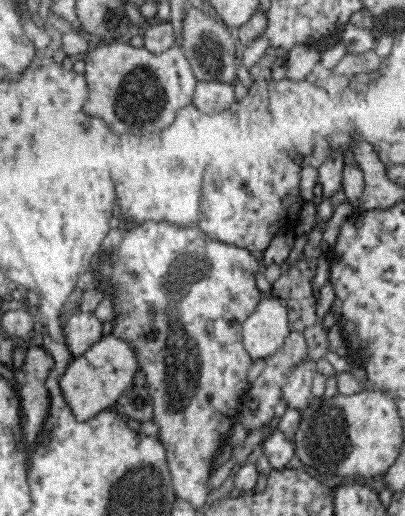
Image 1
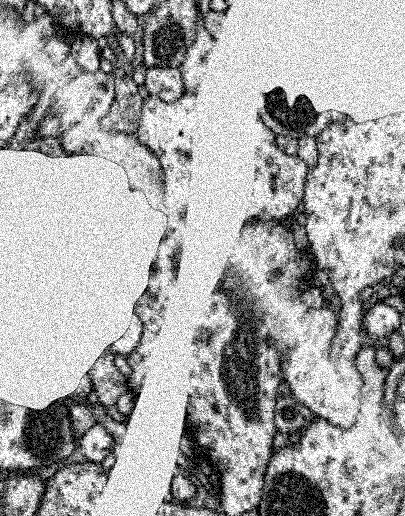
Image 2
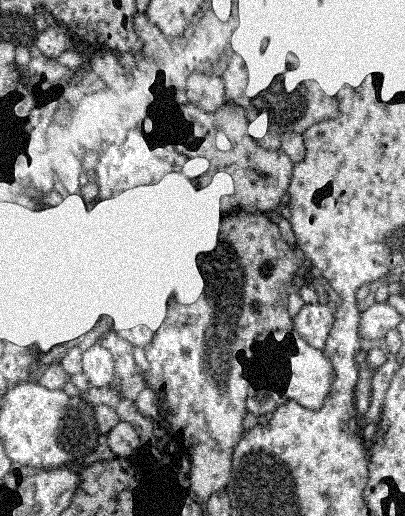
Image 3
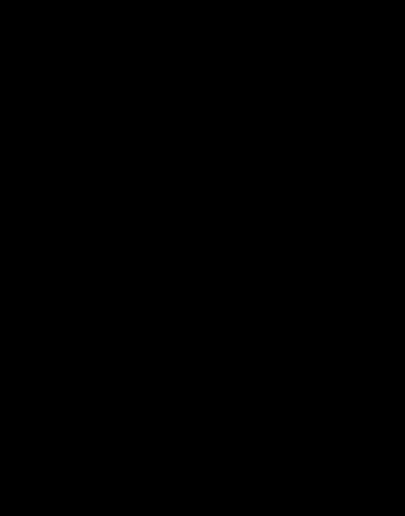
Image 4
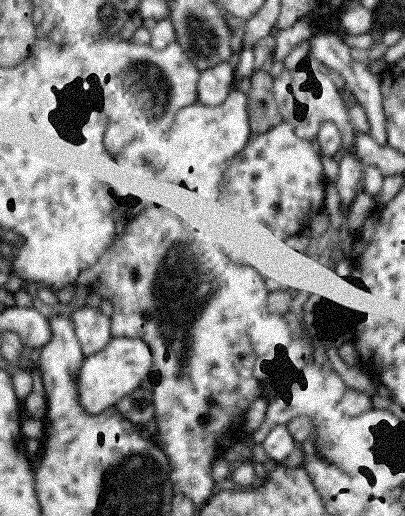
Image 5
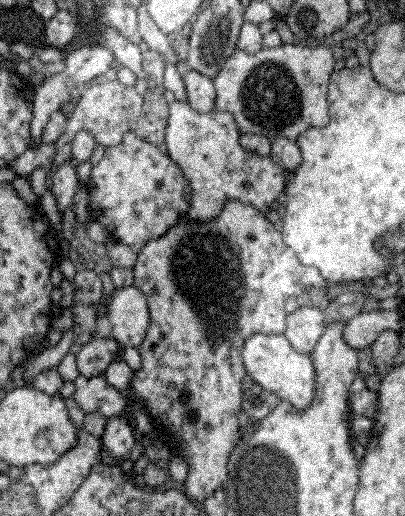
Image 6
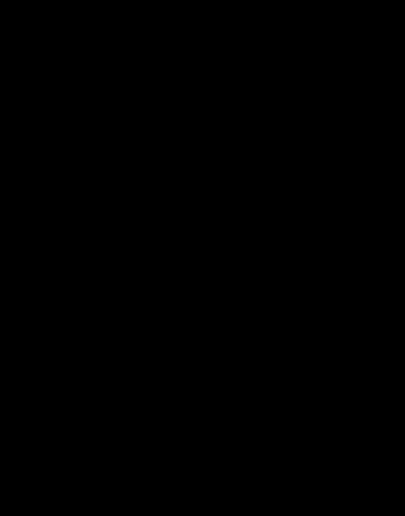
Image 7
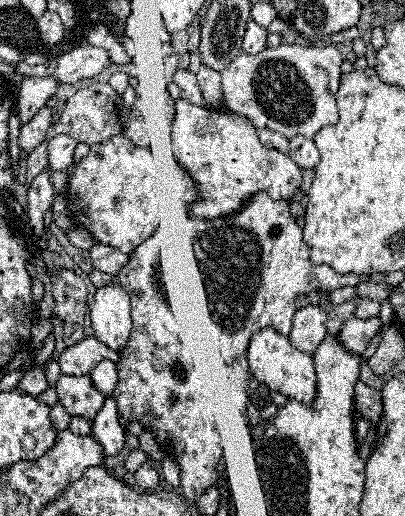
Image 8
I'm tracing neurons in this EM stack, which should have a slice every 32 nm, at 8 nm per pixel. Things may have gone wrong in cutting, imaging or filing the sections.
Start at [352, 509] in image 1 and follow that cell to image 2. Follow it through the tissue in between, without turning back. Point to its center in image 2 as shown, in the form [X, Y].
[13, 503]

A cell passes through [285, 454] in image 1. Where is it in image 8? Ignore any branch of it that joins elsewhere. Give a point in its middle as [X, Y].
[105, 429]

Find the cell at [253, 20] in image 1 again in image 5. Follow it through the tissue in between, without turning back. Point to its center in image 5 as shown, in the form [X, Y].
[258, 26]

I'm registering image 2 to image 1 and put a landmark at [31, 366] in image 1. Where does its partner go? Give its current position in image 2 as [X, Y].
[374, 362]

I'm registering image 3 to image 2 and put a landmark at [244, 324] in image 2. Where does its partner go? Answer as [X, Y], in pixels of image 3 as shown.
[223, 309]

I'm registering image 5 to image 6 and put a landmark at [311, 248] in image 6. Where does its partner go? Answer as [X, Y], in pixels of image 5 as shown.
[86, 248]

